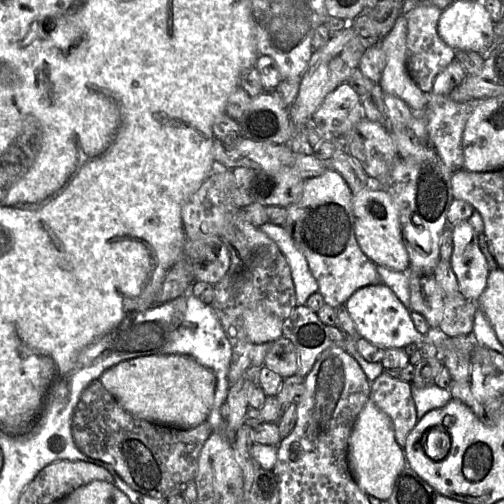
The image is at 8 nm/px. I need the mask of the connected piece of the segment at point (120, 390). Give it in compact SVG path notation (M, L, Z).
M149 355L122 361L102 373L99 381L128 413L152 423L191 429L206 422L216 387L215 374L189 355Z

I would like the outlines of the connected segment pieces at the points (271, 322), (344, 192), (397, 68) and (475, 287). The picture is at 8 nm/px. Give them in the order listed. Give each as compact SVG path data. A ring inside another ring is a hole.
M246 310L243 324L249 341L253 344L272 343L282 336L284 320L263 310Z
M328 168L319 176L307 178L299 200L285 207L283 227L306 258L325 304L333 308L344 305L359 288L382 283L377 265L362 252L356 240L352 197L341 174Z
M400 15L394 27L380 40L386 65L379 84L384 93L397 96L417 113L427 106L428 95L420 90L408 73L406 36L407 20L405 15Z
M469 219L450 226L453 235L450 264L457 278L459 291L466 299L477 302L486 288L490 272L478 245L478 234Z

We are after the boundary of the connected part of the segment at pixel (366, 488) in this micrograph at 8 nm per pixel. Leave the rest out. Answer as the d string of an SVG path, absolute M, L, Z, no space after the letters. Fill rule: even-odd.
M369 399L359 413L348 442L348 465L359 488L368 496L388 500L397 476L407 466L402 447L395 439L394 427L387 414Z

